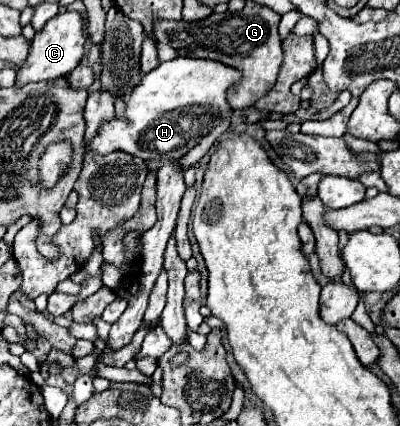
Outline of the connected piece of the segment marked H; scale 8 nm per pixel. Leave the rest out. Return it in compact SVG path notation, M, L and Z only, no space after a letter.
M178 57L160 63L154 71L142 77L138 87L134 87L130 99L126 101L124 117L116 115L116 119L104 123L98 129L90 149L102 155L118 149L140 157L146 163L178 159L196 147L200 139L208 135L218 123L232 119L234 109L226 99L226 91L234 87L238 79L242 79L240 71L234 71L234 67L226 67L224 63L216 61Z

